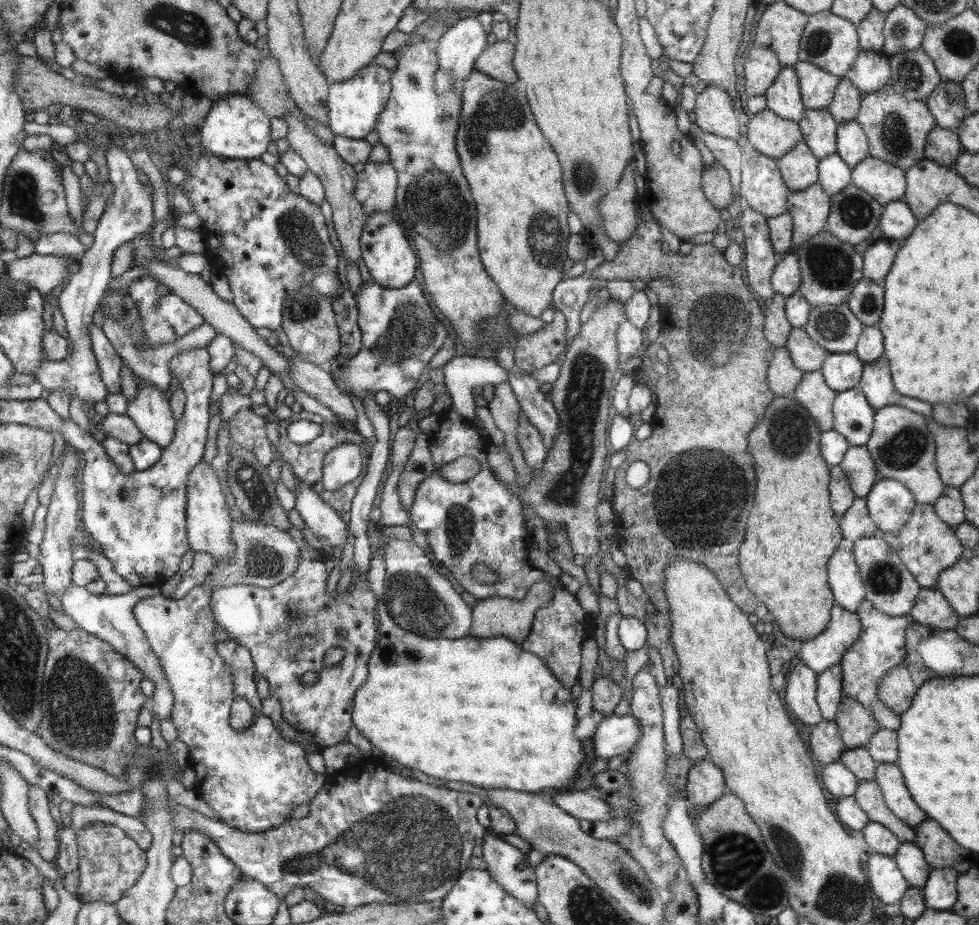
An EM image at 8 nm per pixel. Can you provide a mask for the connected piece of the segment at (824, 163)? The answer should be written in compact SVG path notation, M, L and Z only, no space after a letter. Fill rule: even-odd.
M830 154L819 161L819 185L829 194L843 192L852 181L852 168L838 154Z

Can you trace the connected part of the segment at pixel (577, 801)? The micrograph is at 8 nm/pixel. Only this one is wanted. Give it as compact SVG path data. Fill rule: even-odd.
M586 790L558 792L554 794L553 802L578 820L610 821L614 819L614 816L609 814L606 802L599 798L592 798L592 794L588 794Z

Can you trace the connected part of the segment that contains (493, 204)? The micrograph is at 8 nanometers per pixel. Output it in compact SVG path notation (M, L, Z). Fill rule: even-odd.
M476 69L460 87L462 110L455 147L464 174L468 174L467 181L472 182L475 205L480 206L480 254L484 254L484 266L488 266L487 273L516 309L540 317L544 309L554 308L551 304L554 287L566 275L563 268L570 236L566 218L571 208L564 196L558 158L534 122L527 93L518 90L515 84L492 79Z

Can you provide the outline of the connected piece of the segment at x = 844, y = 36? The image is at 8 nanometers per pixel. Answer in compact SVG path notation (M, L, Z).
M831 11L810 16L810 21L803 30L799 52L800 61L820 66L824 71L842 79L853 68L859 53L859 33L854 23L832 14Z

